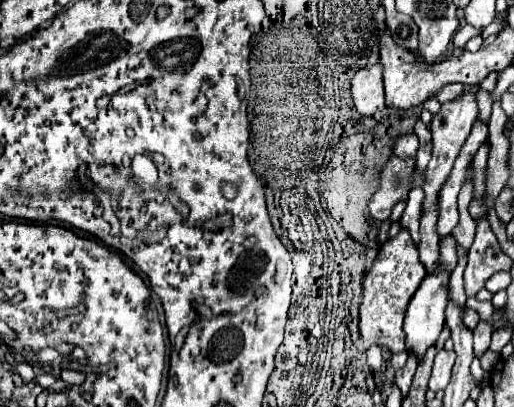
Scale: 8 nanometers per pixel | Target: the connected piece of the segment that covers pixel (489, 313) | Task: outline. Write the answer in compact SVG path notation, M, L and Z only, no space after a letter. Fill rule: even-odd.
M475 297L467 301L467 307L475 309L483 321L489 321L493 317L493 313L495 313L495 307L493 307L491 301L477 301Z

